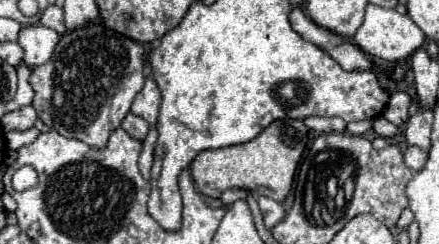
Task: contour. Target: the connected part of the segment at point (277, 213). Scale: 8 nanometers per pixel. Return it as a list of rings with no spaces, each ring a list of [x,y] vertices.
[[[259,196],[259,208],[263,212],[263,218],[265,218],[265,226],[267,228],[273,228],[275,224],[281,222],[281,218],[285,216],[285,210],[281,206],[281,202],[273,200],[273,198],[267,198],[267,196]]]

